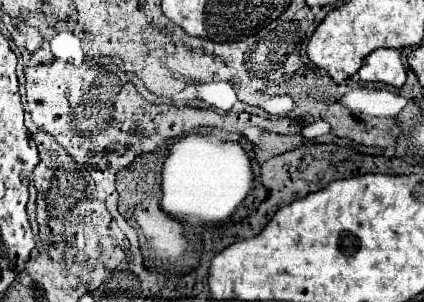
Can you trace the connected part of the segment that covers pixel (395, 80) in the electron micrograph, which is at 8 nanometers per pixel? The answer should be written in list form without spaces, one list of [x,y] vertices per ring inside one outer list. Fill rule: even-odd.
[[[382,48],[366,56],[362,68],[358,70],[358,80],[362,82],[380,82],[386,86],[400,88],[406,82],[406,70],[400,60],[400,50]]]

